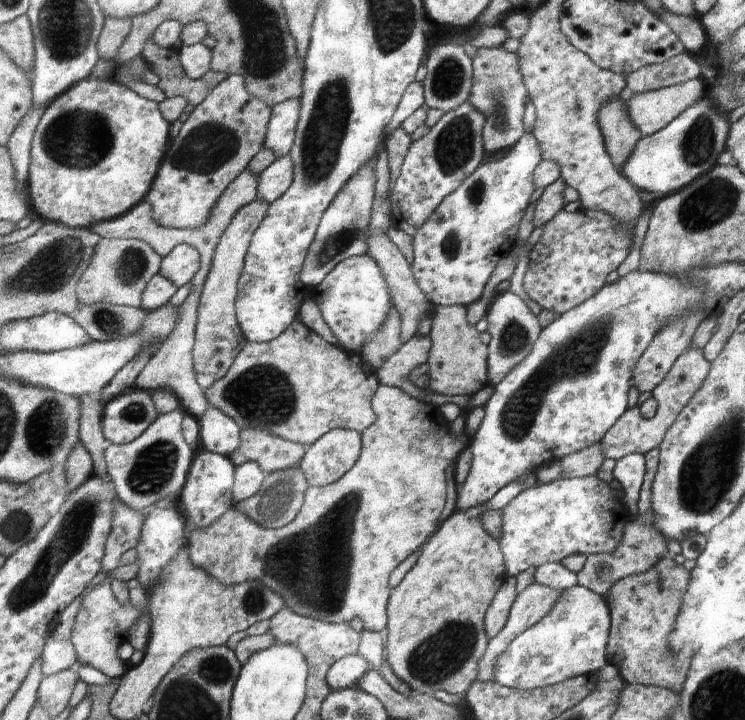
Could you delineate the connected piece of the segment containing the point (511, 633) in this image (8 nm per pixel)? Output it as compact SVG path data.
M534 582L516 596L506 626L487 643L487 651L480 659L479 680L492 681L496 658L510 646L516 636L539 623L559 602L560 594L562 590Z

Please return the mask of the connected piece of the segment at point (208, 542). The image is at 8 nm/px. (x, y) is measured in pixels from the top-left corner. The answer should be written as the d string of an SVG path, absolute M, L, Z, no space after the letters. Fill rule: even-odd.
M379 383L379 390L375 392L374 398L371 400L372 408L374 409L376 413L376 421L371 424L370 427L367 428L366 431L362 433L363 437L363 450L362 454L359 456L358 462L355 463L355 466L351 468L350 471L347 472L346 475L343 476L342 479L338 479L335 483L321 486L321 487L315 487L315 486L308 486L307 492L304 492L304 503L303 506L300 508L299 514L295 516L295 519L292 520L290 524L287 524L286 526L280 527L280 528L264 528L264 526L260 526L260 524L254 524L246 514L242 514L240 510L238 510L238 504L235 504L234 508L230 508L228 512L224 512L214 524L210 524L208 528L195 528L192 531L192 536L190 536L190 544L189 544L189 555L190 560L192 561L192 564L195 564L196 566L202 567L202 570L208 574L208 576L212 576L214 580L218 580L218 582L222 582L222 584L226 584L226 586L234 586L234 584L240 584L240 582L248 582L248 580L260 580L264 586L268 586L270 590L274 590L282 600L284 600L284 604L294 612L294 614L298 614L298 616L307 616L308 618L315 618L318 620L323 620L324 622L334 622L336 624L337 622L346 622L346 624L349 624L350 621L352 621L355 618L359 618L363 622L363 626L365 630L368 630L370 632L378 632L383 634L385 632L386 628L386 602L390 602L388 600L388 576L392 574L392 570L396 570L396 566L400 564L400 562L404 562L410 554L414 554L422 544L424 544L424 540L428 538L428 536L432 536L434 534L434 530L436 530L436 526L438 526L438 520L440 520L440 514L442 514L442 510L444 510L444 504L446 504L446 496L452 496L451 494L446 494L448 492L448 482L446 482L446 466L448 466L448 462L452 460L454 462L454 458L458 458L458 452L462 452L466 447L469 446L470 443L470 437L466 436L466 434L459 434L456 436L452 432L448 432L448 421L446 418L444 418L442 412L439 410L439 407L432 404L426 404L426 402L423 402L422 400L416 400L415 397L408 396L406 392L404 392L403 389L396 388L396 387L390 387L388 385Z

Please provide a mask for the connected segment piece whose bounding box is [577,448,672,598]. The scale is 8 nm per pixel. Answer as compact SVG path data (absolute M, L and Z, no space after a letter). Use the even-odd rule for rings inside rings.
M653 448L643 455L646 457L647 463L646 481L643 483L643 488L639 494L633 522L624 528L620 544L614 548L614 552L590 554L586 559L584 568L577 573L578 584L592 590L592 592L599 593L602 598L617 580L634 576L634 574L644 574L650 568L654 568L666 556L672 556L666 547L662 532L656 530L656 526L654 526L654 514L652 514L652 502L650 502L652 499L652 480L659 470L659 448Z

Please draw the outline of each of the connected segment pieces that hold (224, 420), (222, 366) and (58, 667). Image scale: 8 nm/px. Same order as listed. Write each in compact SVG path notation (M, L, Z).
M208 405L208 412L198 419L200 449L229 457L240 446L241 428L233 418Z
M258 198L240 208L224 230L224 236L220 236L219 246L216 247L210 274L207 275L200 293L198 326L195 328L195 344L191 352L195 376L202 390L208 390L216 380L227 374L248 341L240 328L239 320L236 320L236 296L252 236L266 218L268 206L266 200Z
M48 638L40 659L40 672L45 677L72 669L76 667L77 660L77 654L71 640Z

